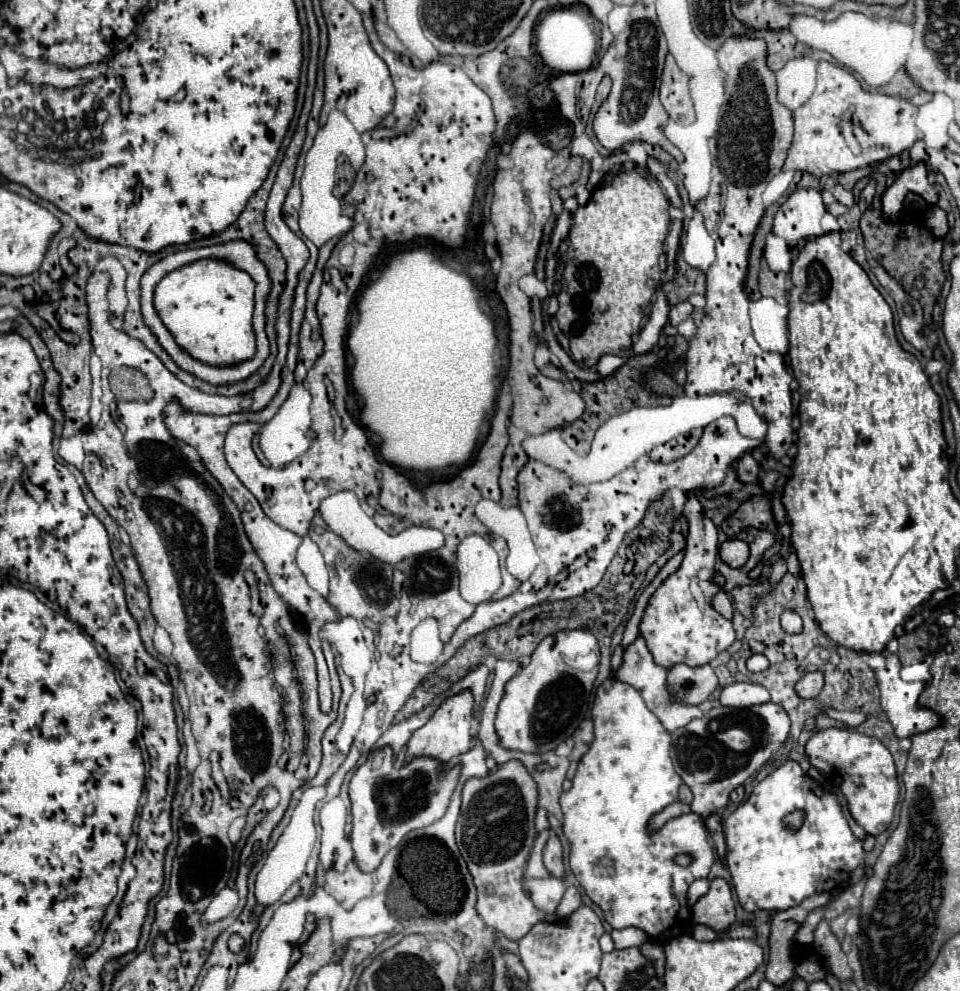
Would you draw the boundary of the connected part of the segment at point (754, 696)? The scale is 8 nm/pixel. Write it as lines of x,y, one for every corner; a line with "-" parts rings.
733,682
721,690
719,702
723,706
731,706
731,708
749,708
755,704
769,702
769,692
759,684

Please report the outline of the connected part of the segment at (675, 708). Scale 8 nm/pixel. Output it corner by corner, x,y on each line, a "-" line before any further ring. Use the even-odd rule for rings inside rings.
637,636
637,640
631,642
631,644
625,648
625,652
623,652
623,664
615,670
615,678
617,678
619,682
625,682
625,684
633,686
633,688
643,696
647,708
663,722
663,726
665,726
669,732
673,732
673,730
683,728
685,724
689,724
693,718
701,718
703,712
701,712
697,706
683,704
677,696
673,696
673,694
669,692
669,688
667,688
667,672
669,672
669,668
655,664
655,660
653,660
653,656
651,656
651,652
649,652
649,648
647,648
643,636

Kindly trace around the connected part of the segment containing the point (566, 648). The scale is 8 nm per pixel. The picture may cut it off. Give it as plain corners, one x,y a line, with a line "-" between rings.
561,630
557,634
545,636
539,642
531,662
523,666
505,686
505,696
495,718
501,746
543,754
547,750
555,750
559,742
575,732
579,722
589,712
589,698
597,670
583,672
569,668
565,658
589,652
599,652
597,638
589,630

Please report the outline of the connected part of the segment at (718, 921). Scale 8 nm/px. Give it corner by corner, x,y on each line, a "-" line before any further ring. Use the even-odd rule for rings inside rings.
723,878
711,880
709,892
693,906
693,922
723,932
735,924
735,902

